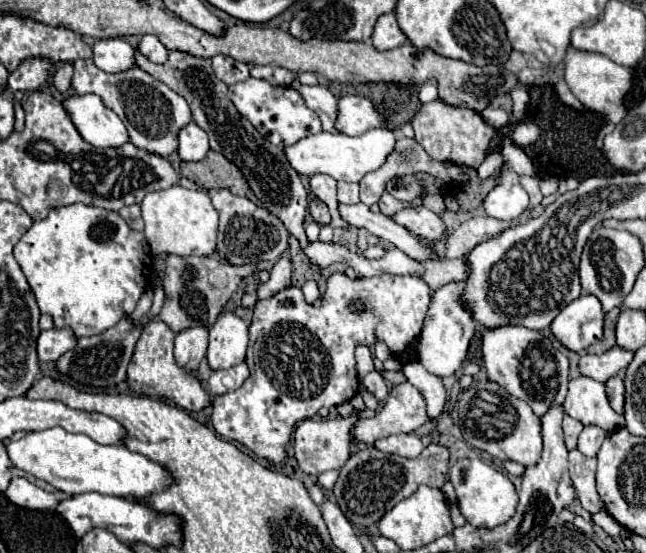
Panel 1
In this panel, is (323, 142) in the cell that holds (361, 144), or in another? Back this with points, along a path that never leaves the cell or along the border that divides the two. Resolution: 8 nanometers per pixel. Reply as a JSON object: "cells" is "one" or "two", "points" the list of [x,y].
{"cells":"one","points":[[342,143]]}

